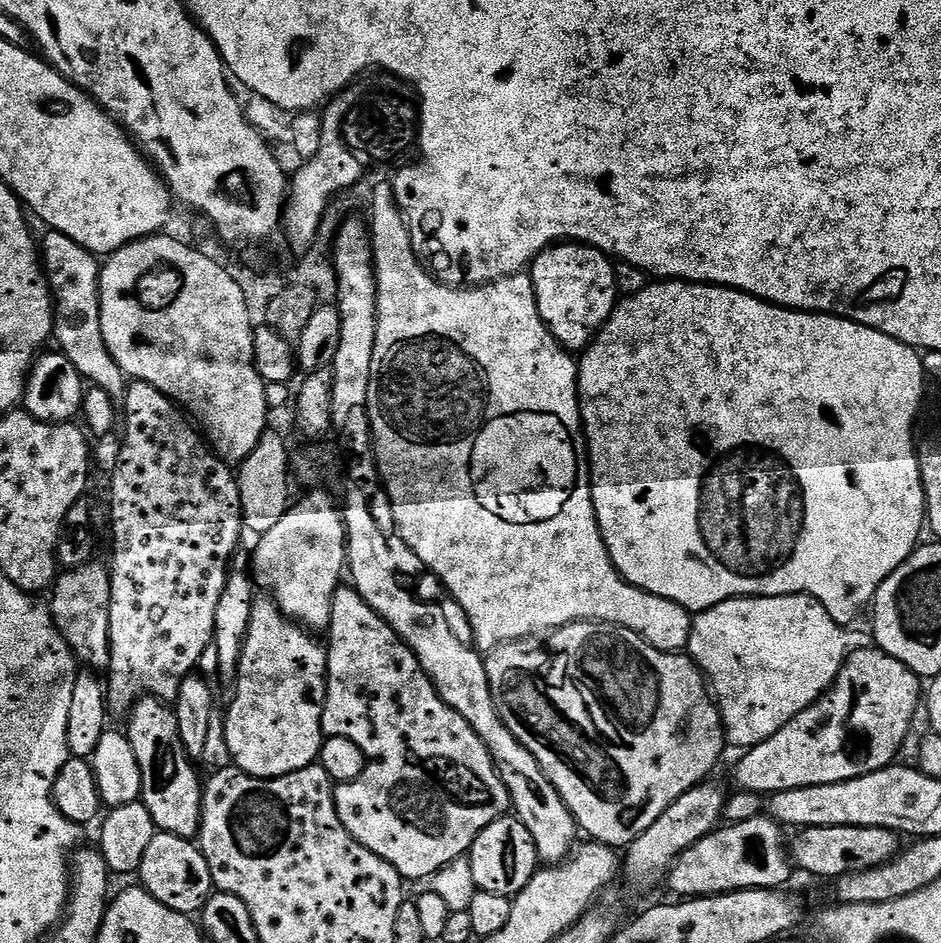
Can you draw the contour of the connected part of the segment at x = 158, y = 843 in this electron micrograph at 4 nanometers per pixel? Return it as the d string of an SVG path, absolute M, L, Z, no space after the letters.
M157 831L154 842L150 842L142 858L138 879L149 894L162 902L162 906L185 914L199 913L214 891L210 866L206 866L206 858L199 847L192 840L183 840L169 832Z

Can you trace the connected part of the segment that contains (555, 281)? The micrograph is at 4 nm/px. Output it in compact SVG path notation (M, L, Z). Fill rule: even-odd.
M557 242L539 252L530 265L530 275L538 314L552 337L569 352L583 353L618 303L613 261L589 244Z

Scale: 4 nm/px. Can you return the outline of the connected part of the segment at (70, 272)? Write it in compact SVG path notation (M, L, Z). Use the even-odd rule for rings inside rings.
M50 230L46 234L40 242L40 253L44 275L52 292L53 339L83 379L91 379L95 387L104 390L115 404L122 406L128 382L105 346L101 330L99 261L93 253L61 232Z

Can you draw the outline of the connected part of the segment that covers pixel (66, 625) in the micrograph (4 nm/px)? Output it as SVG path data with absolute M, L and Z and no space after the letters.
M93 558L89 564L81 568L64 570L57 575L51 589L52 604L50 611L52 622L56 629L62 634L64 641L72 648L72 655L85 669L104 670L110 662L110 586L112 585L112 574L107 563L99 564L99 559Z

